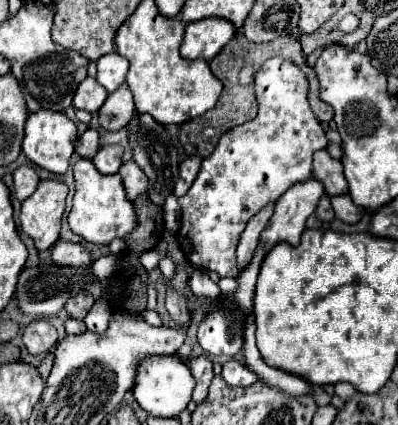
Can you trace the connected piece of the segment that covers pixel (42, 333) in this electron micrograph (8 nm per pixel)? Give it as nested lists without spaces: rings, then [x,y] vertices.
[[[38,319],[38,321],[32,321],[30,325],[26,325],[22,339],[24,339],[26,349],[32,355],[40,355],[40,353],[48,353],[56,345],[58,333],[50,321]]]

